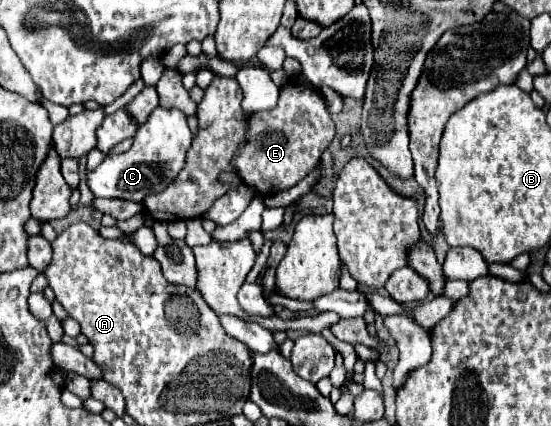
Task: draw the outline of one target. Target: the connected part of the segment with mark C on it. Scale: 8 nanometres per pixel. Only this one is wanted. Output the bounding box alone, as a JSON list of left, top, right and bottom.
[85,105,193,201]

